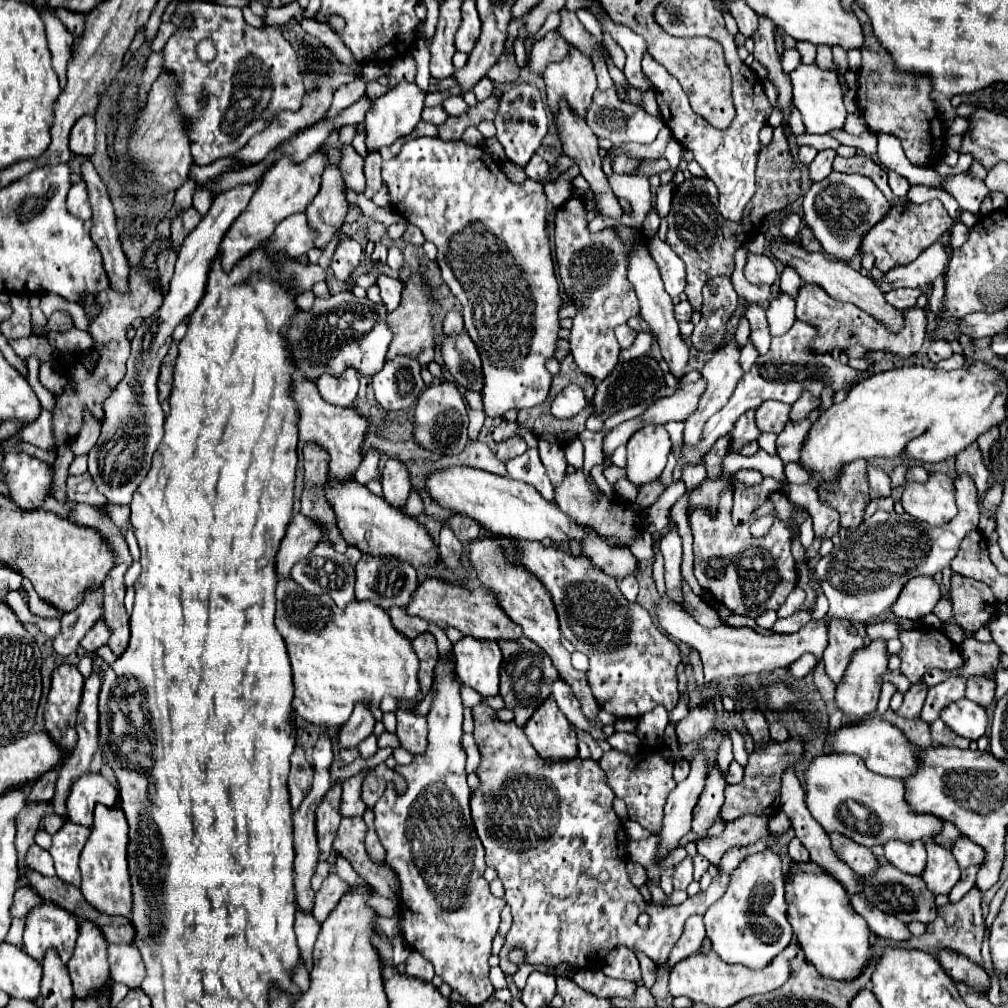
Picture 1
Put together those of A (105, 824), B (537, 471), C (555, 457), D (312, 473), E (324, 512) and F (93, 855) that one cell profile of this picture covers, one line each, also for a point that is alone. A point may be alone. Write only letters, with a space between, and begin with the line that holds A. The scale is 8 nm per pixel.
A F
B
C
D E

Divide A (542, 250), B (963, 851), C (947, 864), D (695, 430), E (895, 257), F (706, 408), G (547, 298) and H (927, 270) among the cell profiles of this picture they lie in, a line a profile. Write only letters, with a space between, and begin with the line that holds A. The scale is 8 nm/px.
A G
B
C
D F
E
H

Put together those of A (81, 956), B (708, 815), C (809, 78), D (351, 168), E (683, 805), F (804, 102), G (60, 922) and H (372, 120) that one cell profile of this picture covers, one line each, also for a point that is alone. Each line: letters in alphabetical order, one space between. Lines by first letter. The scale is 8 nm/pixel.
A
B
C F
D
E
G
H

